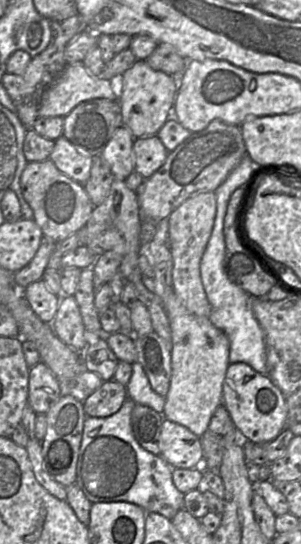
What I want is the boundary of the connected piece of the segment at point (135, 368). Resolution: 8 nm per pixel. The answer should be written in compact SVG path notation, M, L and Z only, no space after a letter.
M138 362L132 364L132 375L126 385L127 397L136 404L148 406L158 412L163 413L165 397L157 394L151 387L147 375Z

